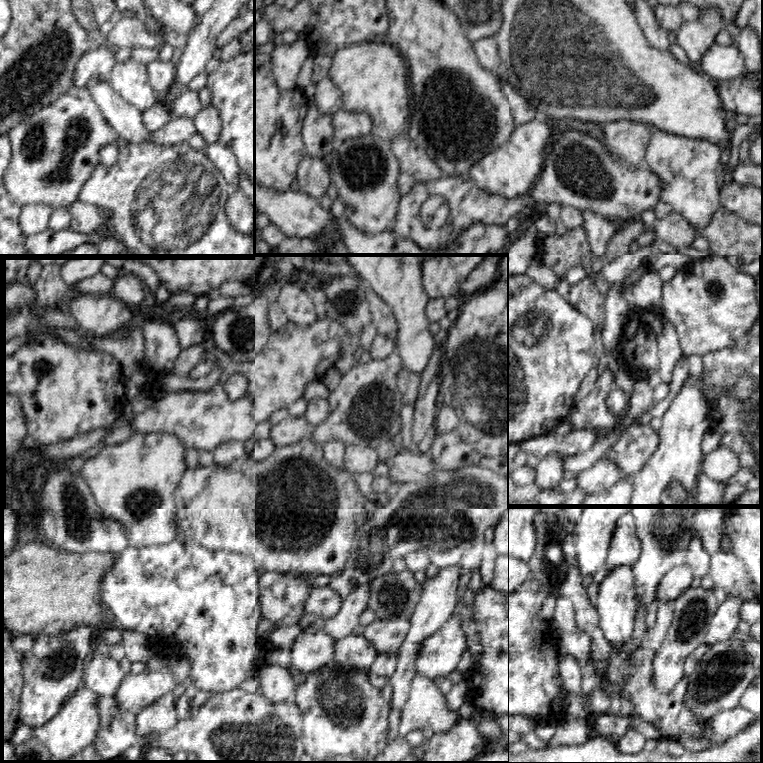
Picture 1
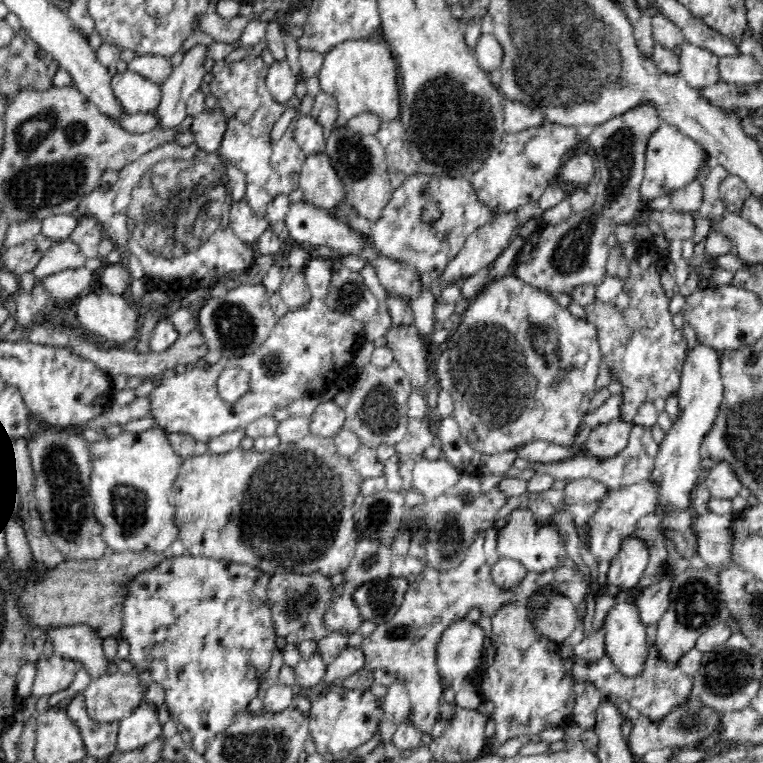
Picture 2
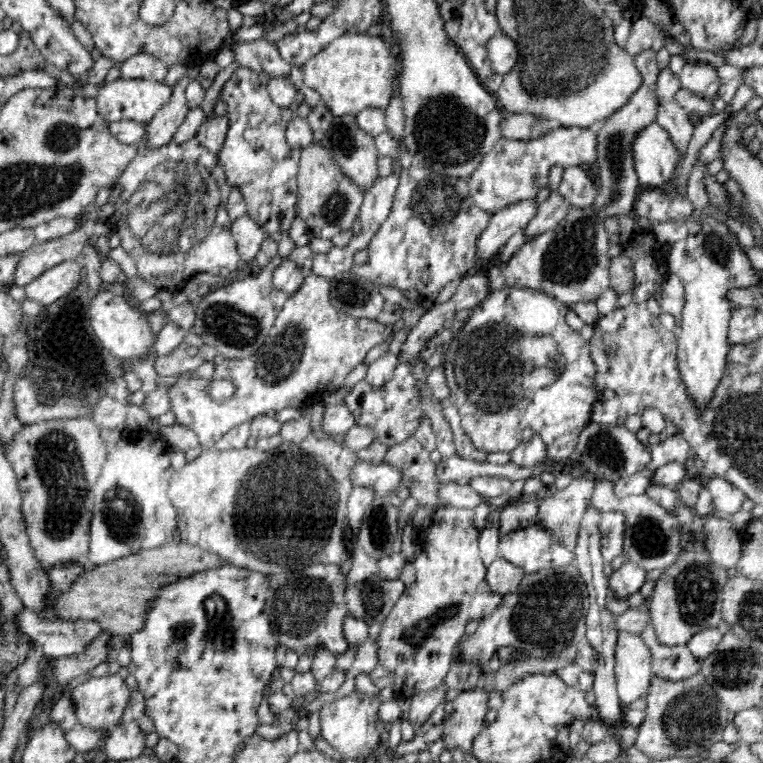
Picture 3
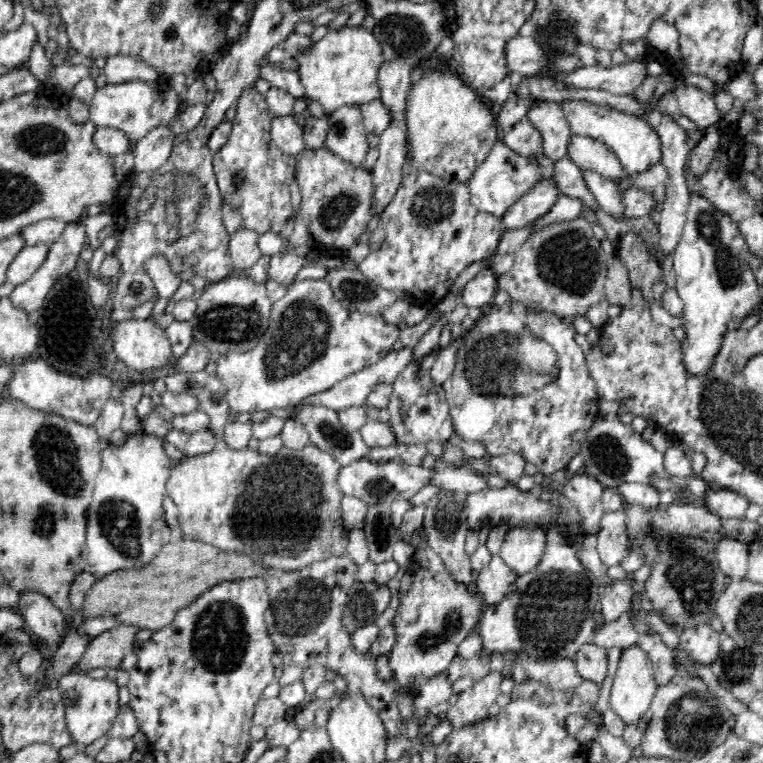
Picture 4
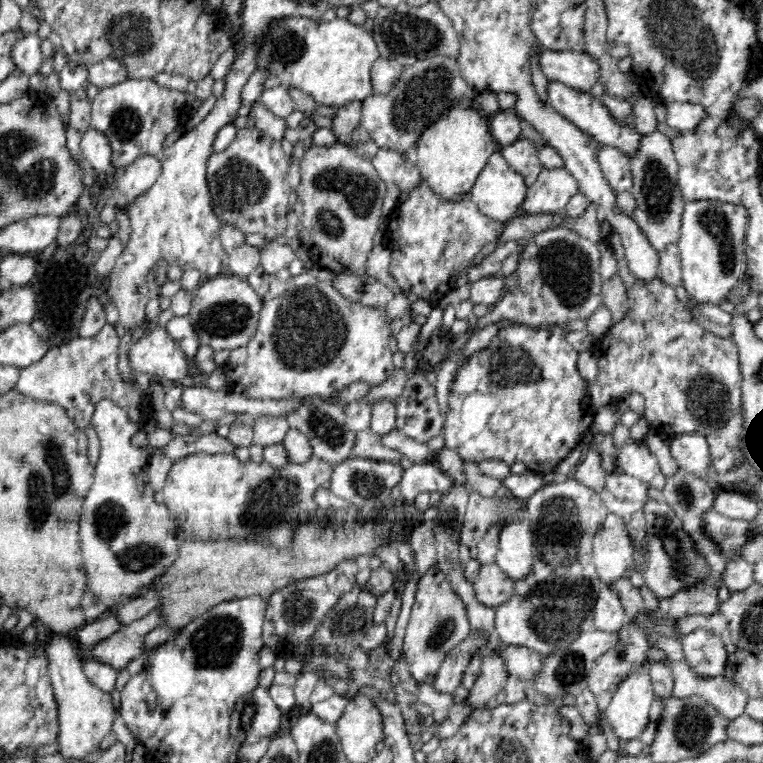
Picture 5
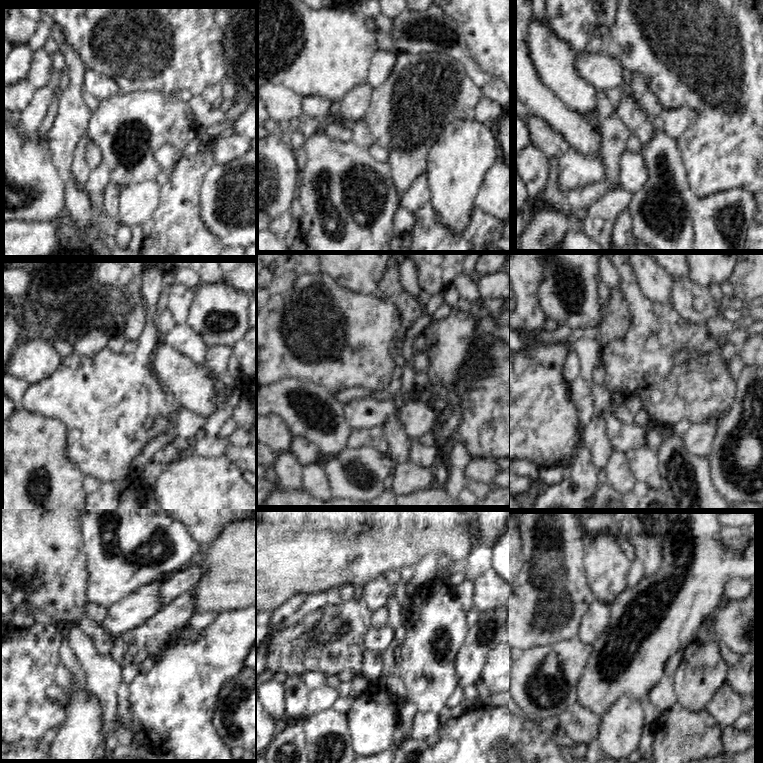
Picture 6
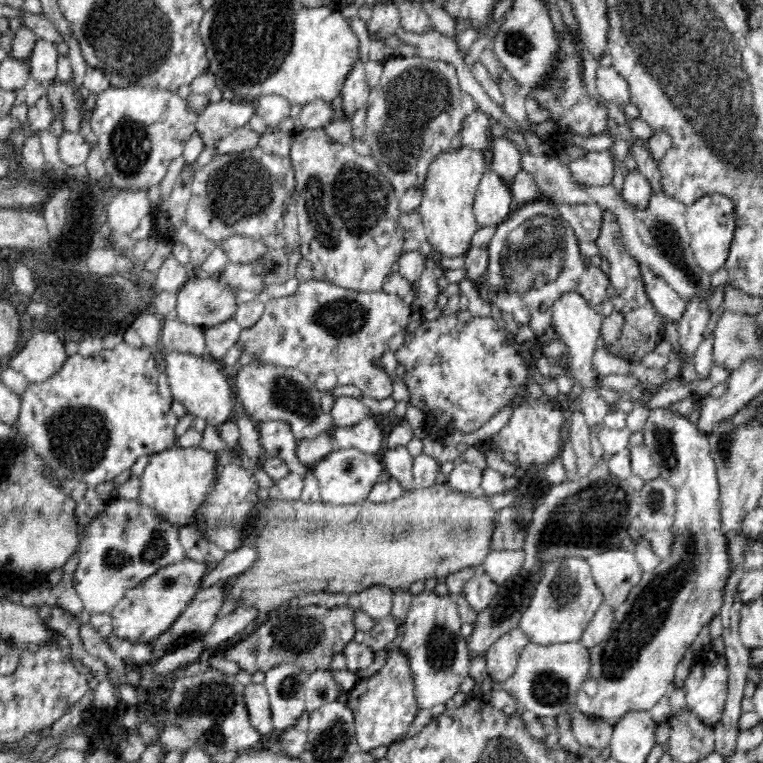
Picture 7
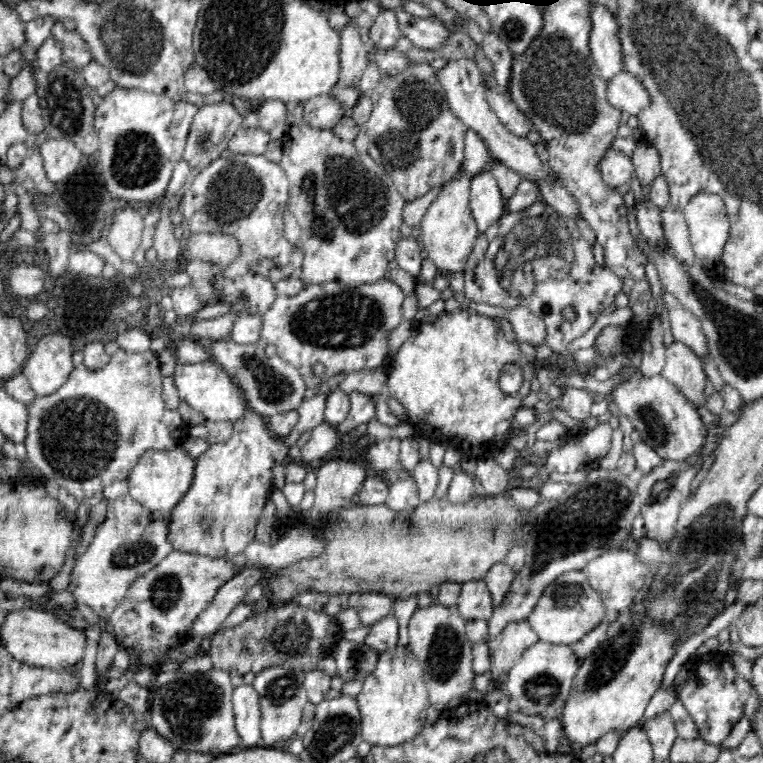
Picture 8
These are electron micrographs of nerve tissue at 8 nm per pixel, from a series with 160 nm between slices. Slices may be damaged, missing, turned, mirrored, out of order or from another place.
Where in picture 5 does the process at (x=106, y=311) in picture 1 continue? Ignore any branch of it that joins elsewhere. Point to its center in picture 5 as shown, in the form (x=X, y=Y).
(x=156, y=354)

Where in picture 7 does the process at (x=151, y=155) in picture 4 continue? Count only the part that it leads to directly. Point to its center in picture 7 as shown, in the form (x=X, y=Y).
(x=125, y=212)

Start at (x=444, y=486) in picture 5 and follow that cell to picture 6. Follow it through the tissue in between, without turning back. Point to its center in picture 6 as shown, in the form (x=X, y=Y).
(x=408, y=477)

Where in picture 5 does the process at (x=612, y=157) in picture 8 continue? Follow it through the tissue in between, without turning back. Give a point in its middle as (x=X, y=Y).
(x=556, y=187)

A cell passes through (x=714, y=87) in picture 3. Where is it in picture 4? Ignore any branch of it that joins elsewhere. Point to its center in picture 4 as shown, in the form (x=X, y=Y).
(x=697, y=105)

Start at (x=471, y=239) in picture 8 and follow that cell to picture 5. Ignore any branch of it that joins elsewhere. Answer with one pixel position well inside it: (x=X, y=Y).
(x=451, y=153)

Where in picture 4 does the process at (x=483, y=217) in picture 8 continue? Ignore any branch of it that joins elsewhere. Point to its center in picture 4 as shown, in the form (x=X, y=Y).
(x=498, y=184)

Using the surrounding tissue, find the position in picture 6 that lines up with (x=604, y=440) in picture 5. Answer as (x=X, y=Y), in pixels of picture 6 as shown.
(x=605, y=439)

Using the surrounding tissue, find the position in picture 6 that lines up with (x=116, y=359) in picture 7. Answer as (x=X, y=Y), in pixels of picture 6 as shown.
(x=120, y=367)

